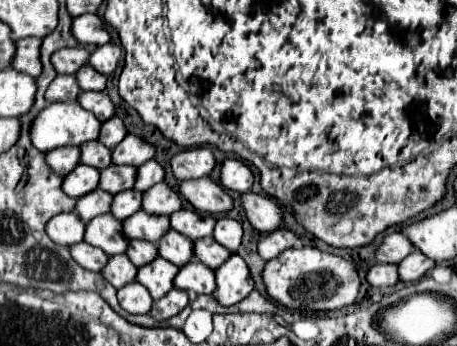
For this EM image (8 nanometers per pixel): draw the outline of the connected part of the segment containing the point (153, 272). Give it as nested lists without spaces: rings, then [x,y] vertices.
[[[157,257],[157,261],[151,261],[149,265],[143,265],[137,273],[137,281],[141,285],[145,285],[151,293],[151,297],[157,301],[161,297],[165,297],[165,293],[169,293],[175,285],[173,279],[179,273],[179,267],[173,265],[171,261]]]

